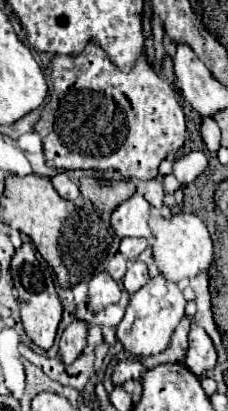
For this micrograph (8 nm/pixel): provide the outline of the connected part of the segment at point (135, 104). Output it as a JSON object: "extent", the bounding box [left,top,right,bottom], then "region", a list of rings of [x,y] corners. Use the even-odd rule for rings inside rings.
{"extent":[36,42,186,180],"region":[[[90,42],[78,56],[54,56],[52,60],[52,92],[36,124],[42,138],[46,164],[58,170],[118,170],[124,178],[150,180],[158,176],[158,166],[168,152],[176,152],[184,144],[186,122],[174,88],[164,82],[140,56],[132,72],[116,68],[106,52]]]}

